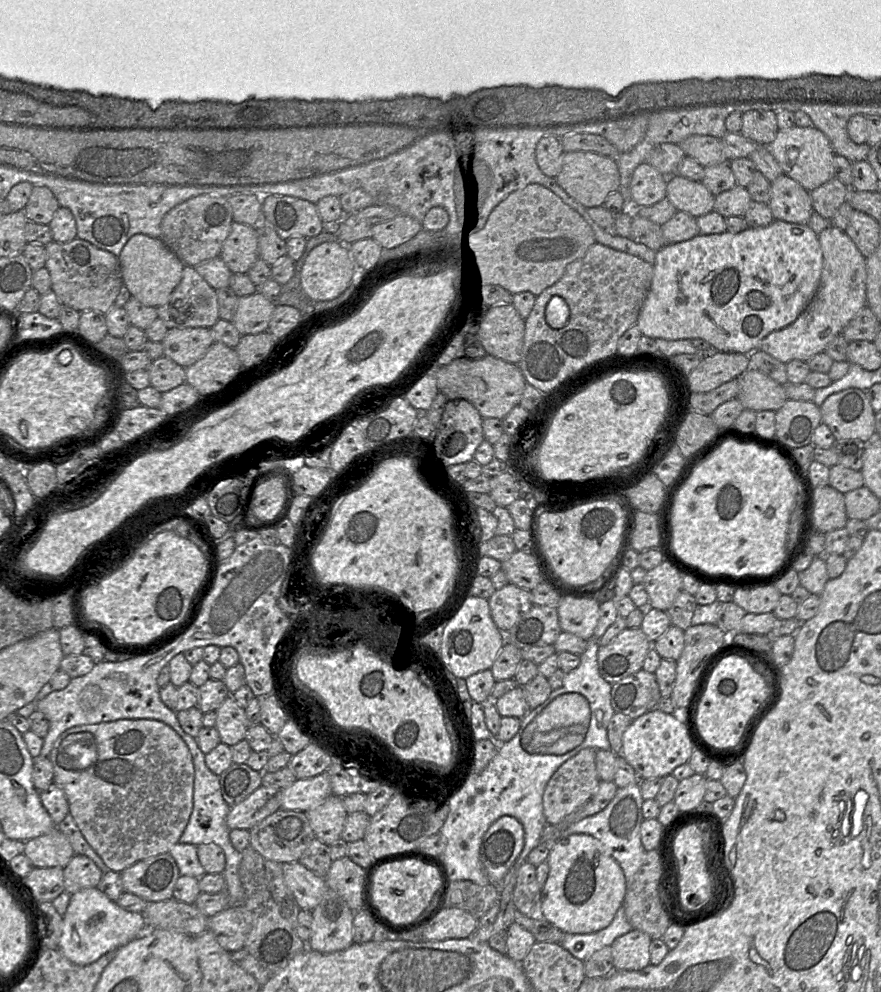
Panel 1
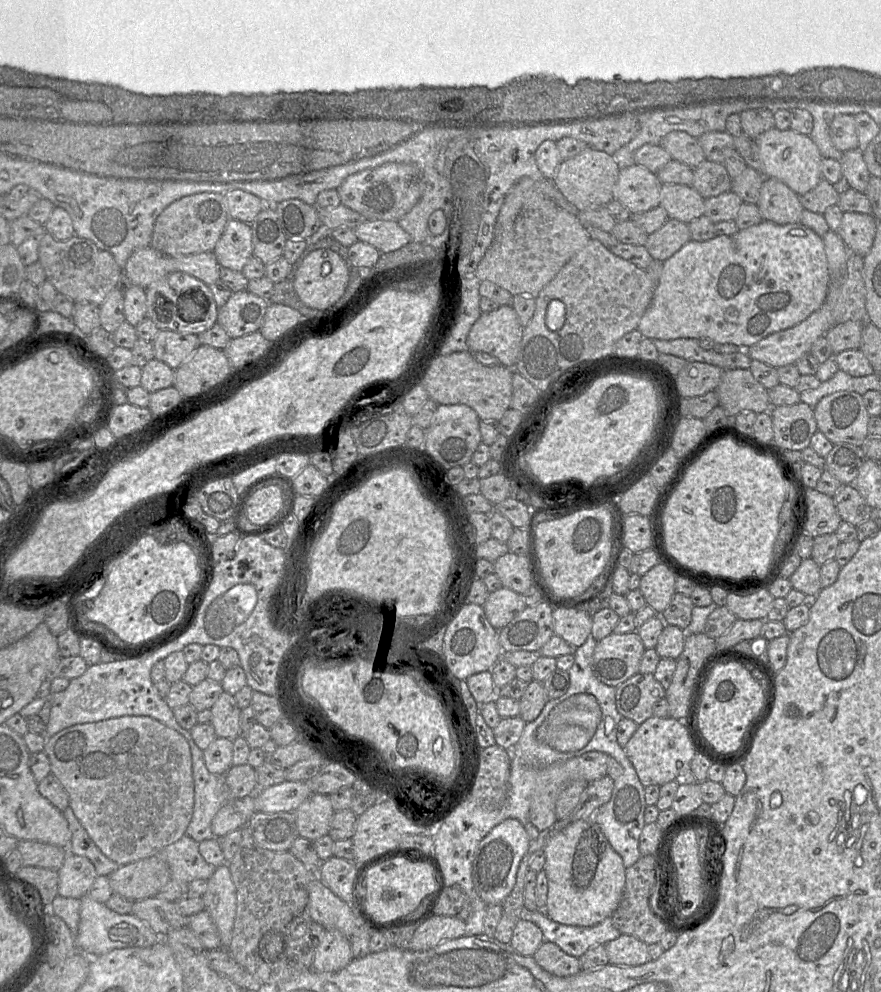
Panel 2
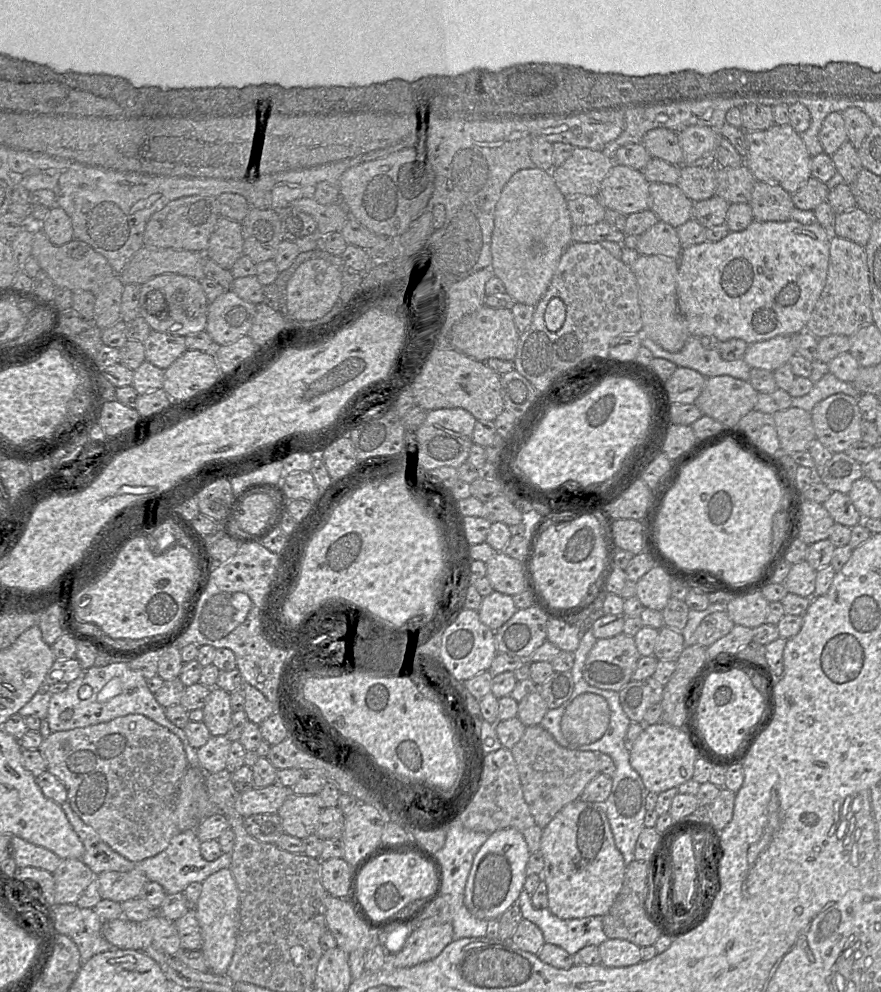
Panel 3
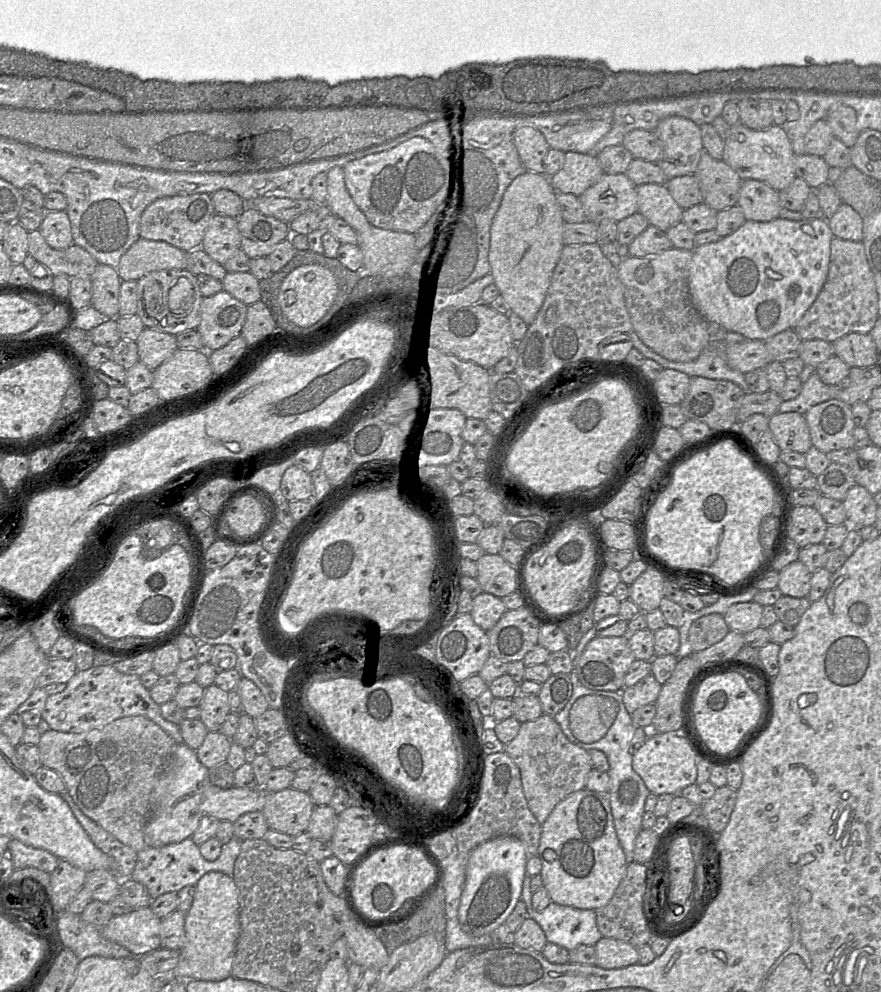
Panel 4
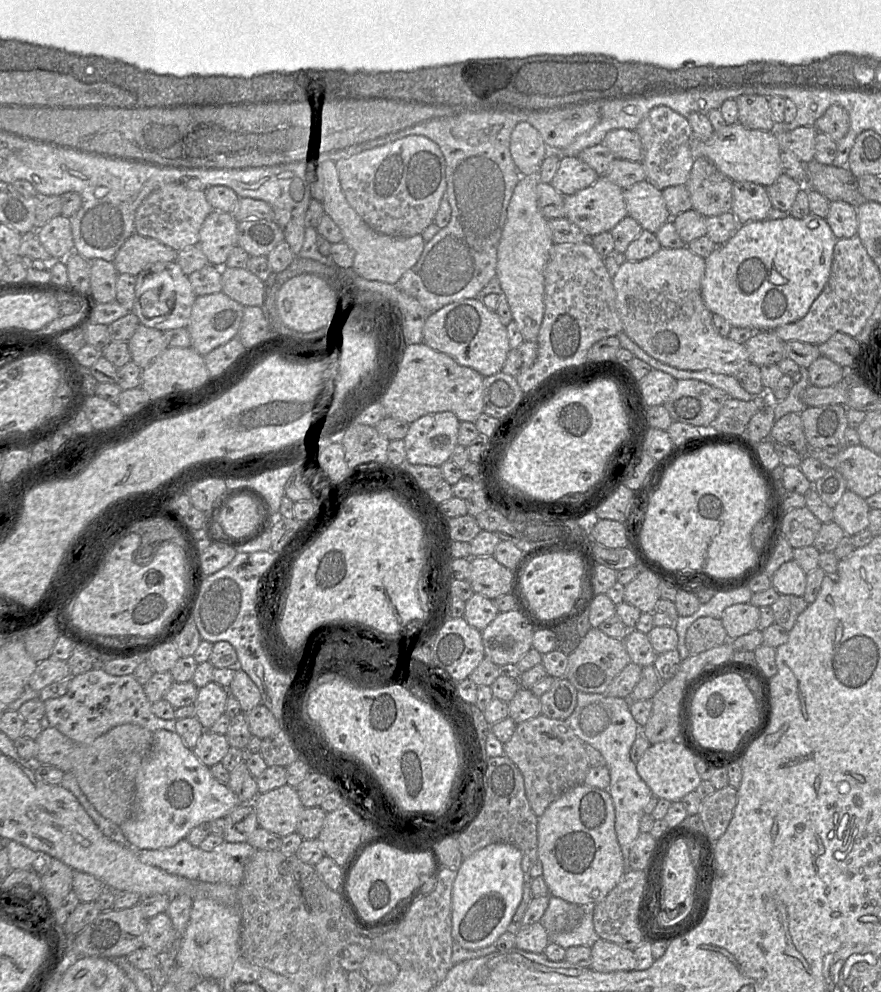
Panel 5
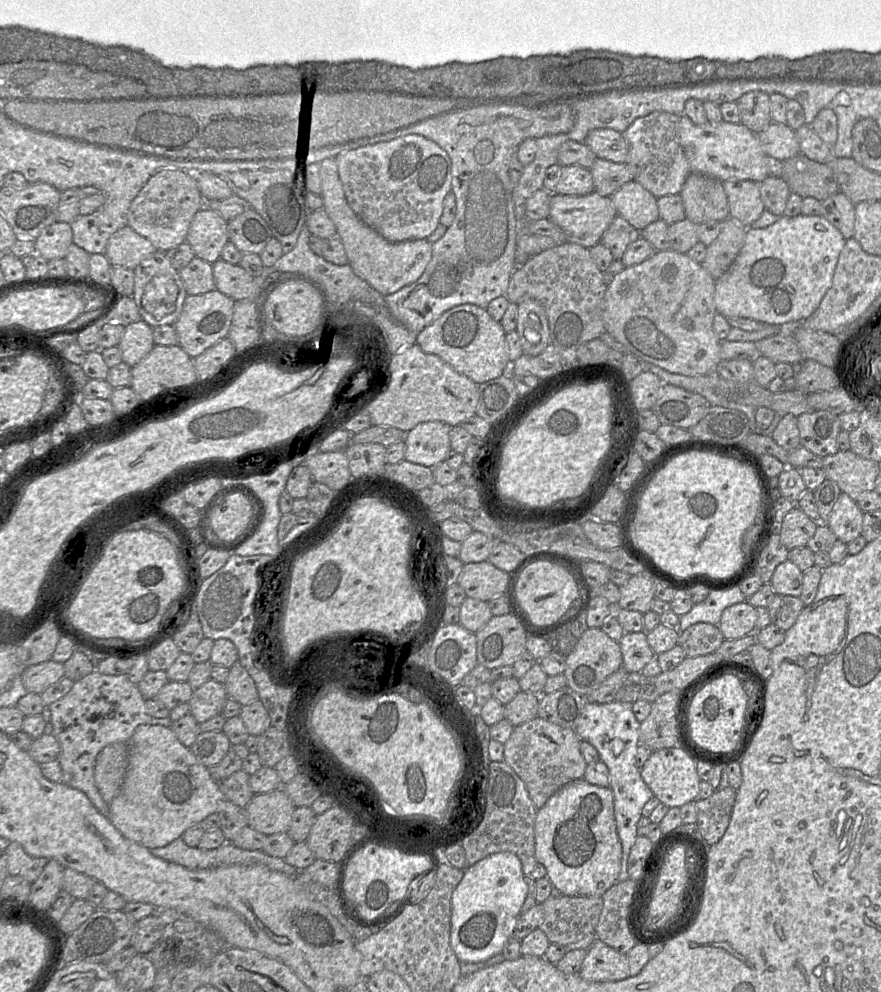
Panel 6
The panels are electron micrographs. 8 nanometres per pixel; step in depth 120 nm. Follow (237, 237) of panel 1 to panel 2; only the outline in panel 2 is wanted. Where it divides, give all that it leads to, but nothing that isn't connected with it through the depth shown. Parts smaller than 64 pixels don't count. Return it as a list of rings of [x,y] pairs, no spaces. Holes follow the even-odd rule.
[[[229,218],[213,253],[220,267],[241,271],[252,256],[249,223]]]

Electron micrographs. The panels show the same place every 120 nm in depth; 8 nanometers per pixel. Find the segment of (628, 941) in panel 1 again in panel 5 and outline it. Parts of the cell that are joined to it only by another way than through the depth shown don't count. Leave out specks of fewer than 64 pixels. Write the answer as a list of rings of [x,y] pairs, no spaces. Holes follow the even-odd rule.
[[[599,938],[591,947],[591,966],[597,972],[629,971],[636,969],[633,950]]]

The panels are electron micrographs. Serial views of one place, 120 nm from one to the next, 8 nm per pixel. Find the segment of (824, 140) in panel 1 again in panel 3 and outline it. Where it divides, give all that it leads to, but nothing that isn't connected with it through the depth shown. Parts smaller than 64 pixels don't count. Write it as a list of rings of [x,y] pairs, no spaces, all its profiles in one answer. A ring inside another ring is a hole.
[[[789,124],[776,125],[763,131],[746,132],[747,154],[743,164],[757,181],[774,183],[790,194],[801,188],[811,177],[811,158],[801,137]]]

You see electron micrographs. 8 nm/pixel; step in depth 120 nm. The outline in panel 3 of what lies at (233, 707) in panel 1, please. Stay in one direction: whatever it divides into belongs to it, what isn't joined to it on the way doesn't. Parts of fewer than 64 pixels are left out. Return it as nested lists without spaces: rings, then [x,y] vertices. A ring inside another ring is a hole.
[[[218,687],[211,688],[202,710],[202,721],[212,736],[225,735],[228,732],[233,712],[230,693]]]

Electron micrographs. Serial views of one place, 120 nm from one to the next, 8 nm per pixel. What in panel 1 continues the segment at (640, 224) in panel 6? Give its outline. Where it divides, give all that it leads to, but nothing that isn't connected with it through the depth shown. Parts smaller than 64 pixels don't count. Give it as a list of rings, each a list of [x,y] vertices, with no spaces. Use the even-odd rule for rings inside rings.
[[[674,174],[667,179],[666,192],[677,211],[695,218],[714,211],[715,196],[701,181]]]

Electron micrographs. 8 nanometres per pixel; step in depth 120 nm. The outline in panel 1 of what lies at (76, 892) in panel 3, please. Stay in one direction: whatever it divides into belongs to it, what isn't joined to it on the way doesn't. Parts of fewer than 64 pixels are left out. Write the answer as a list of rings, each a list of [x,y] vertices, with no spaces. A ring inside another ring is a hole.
[[[74,855],[63,868],[64,889],[74,894],[84,888],[98,885],[104,872],[87,856]]]

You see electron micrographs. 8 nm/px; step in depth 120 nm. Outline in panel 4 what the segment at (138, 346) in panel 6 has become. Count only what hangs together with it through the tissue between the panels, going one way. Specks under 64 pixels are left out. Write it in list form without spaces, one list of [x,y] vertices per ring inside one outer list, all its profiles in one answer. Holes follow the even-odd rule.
[[[145,327],[135,341],[139,362],[155,370],[178,349],[175,336]]]

